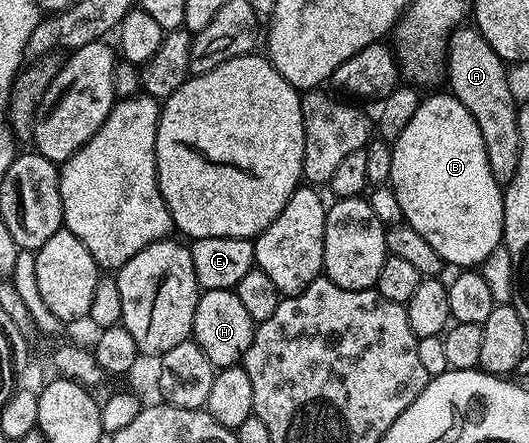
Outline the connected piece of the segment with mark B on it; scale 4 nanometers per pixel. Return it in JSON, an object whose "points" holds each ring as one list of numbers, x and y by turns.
{"points":[[442,91,442,93,435,94,430,101,429,98,422,100,419,111,415,111,415,119,411,119,411,123,407,123,403,135,399,135,399,139,392,142,391,148,393,154,391,155,391,175,388,188,393,190,395,199,399,199,404,224,419,231,419,235,423,235,423,239,427,239,427,243,431,243,431,247,435,247,435,251,439,251,442,262,449,264,450,261,453,265,461,265,457,267,480,266,502,244,505,228,503,227,503,189,497,184,495,175,491,175,491,167,487,163,487,147,483,147,483,135,477,133,475,119,471,119,469,112,462,109,458,101,454,101,452,93]]}

